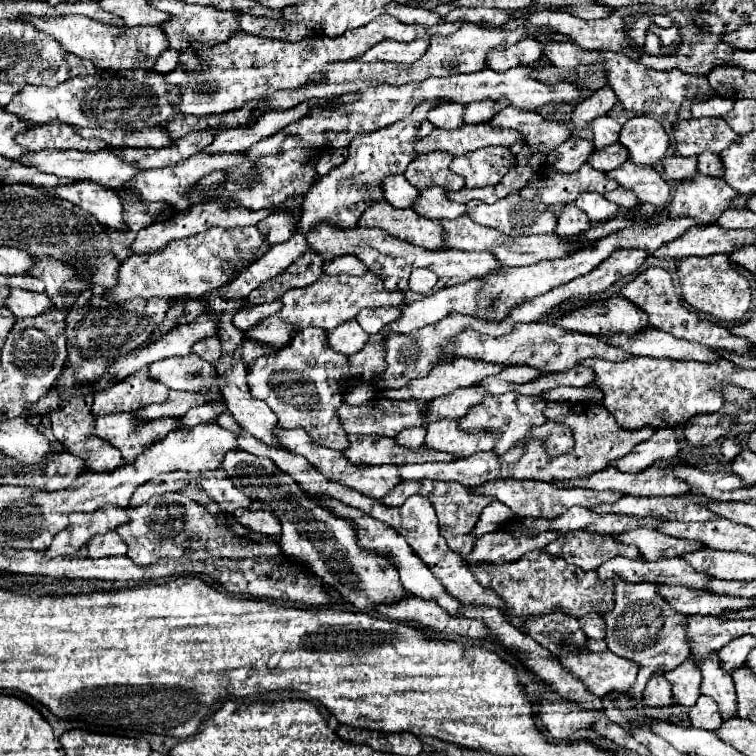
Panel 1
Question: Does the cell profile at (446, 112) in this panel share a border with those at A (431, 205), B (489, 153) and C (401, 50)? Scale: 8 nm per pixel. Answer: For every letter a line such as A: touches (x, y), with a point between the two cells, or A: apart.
A: apart
B: apart
C: apart

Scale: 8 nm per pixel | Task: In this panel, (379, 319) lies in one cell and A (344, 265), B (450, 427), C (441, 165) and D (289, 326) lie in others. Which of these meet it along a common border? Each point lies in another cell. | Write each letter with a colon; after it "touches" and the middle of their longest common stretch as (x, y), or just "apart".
A: apart
B: apart
C: apart
D: touches (375, 307)

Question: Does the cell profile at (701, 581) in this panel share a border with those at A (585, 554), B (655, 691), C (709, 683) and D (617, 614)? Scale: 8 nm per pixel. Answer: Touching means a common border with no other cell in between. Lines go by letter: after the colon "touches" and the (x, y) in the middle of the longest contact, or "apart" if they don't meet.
A: touches (616, 556)
B: apart
C: apart
D: touches (635, 583)

